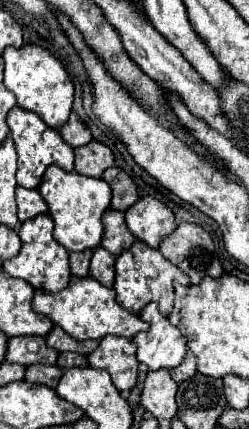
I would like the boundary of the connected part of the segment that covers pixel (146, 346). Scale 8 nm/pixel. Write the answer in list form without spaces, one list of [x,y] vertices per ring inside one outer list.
[[[156,302],[144,306],[140,318],[150,324],[150,330],[132,338],[138,346],[138,362],[148,366],[148,370],[170,370],[180,366],[180,360],[184,360],[188,352],[180,330],[176,330],[176,326],[172,326],[170,320],[158,312]]]

